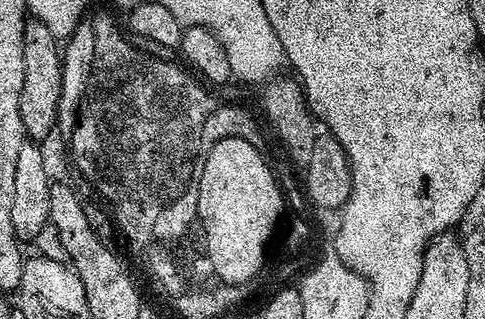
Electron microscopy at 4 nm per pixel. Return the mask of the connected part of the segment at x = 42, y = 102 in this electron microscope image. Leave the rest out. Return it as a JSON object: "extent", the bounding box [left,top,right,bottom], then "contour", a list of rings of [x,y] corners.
{"extent":[21,19,62,143],"contour":[[[28,19],[25,23],[25,39],[23,40],[25,55],[25,83],[21,83],[21,123],[24,134],[32,142],[39,143],[56,128],[58,119],[58,100],[61,96],[62,56],[61,45],[45,27],[45,23]]]}

